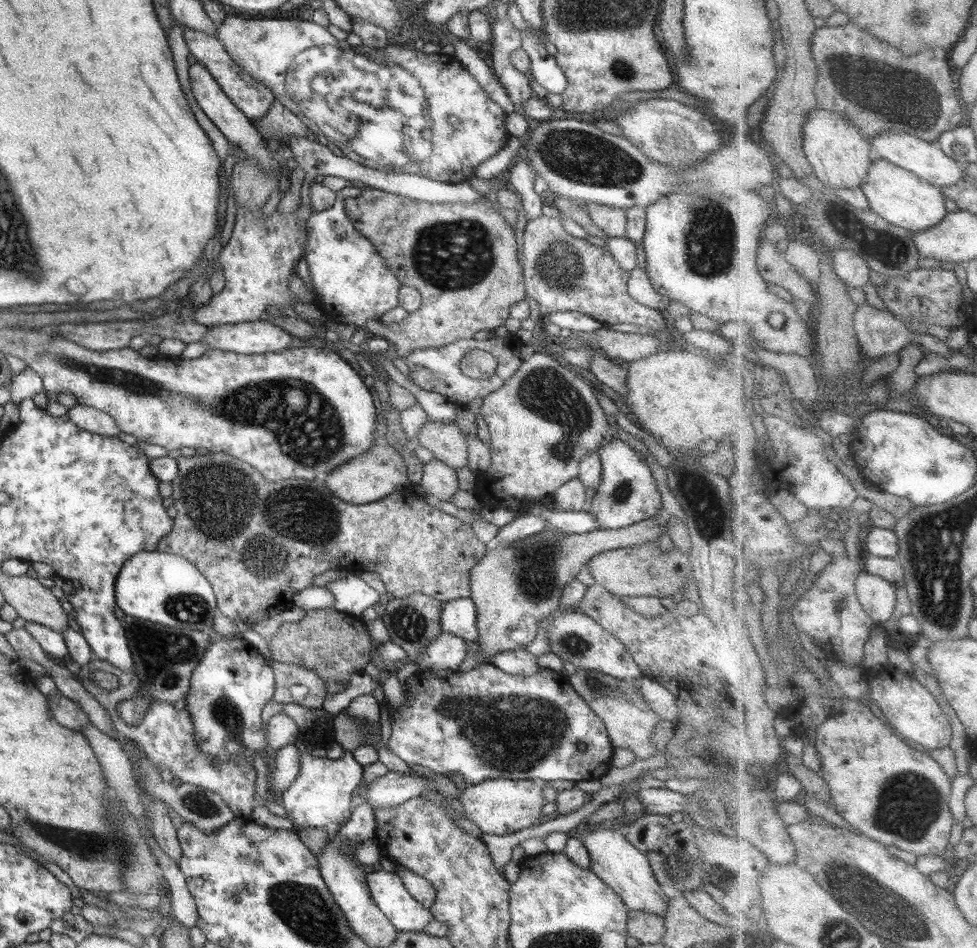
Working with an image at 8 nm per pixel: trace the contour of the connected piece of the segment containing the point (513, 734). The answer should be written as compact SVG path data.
M491 662L480 663L472 670L464 671L448 671L443 676L435 676L432 673L420 674L417 672L413 678L410 678L410 684L404 688L404 702L400 706L400 710L388 710L390 717L390 740L386 747L396 757L399 757L404 762L411 765L413 768L416 766L423 766L436 772L436 774L446 774L451 776L453 773L458 772L464 776L465 782L470 785L478 784L486 780L494 780L496 778L508 778L510 780L533 780L533 781L547 781L550 780L592 780L594 779L594 772L604 771L602 766L604 764L611 764L613 758L614 748L610 743L610 738L606 732L603 721L587 706L587 703L573 690L570 685L569 678L560 670L542 665L537 674L532 676L513 676L507 674L500 668L496 668Z

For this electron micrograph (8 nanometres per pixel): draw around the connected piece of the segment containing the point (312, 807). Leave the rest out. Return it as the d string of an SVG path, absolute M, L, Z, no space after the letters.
M301 731L297 738L295 746L299 751L299 768L298 776L294 778L292 784L288 786L288 790L282 793L282 803L284 810L288 815L288 819L292 822L295 829L300 828L330 828L345 823L350 819L355 802L352 800L352 793L354 788L358 786L362 780L363 767L355 760L352 753L345 750L343 756L338 760L331 760L330 758L314 758L312 751L314 746L309 742L309 737L306 737L306 731Z

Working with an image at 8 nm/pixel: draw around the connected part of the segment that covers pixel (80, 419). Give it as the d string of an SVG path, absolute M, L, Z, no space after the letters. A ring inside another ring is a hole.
M76 404L68 409L67 415L73 423L76 423L76 426L88 432L108 437L118 437L120 434L116 419L91 406Z

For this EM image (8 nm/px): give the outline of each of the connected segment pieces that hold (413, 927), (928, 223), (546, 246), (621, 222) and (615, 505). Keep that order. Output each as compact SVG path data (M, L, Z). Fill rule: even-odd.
M393 867L366 874L370 896L378 908L390 919L394 928L404 932L422 932L434 919L432 911L416 901L404 886Z
M875 158L870 174L868 174L868 180L861 187L866 191L872 209L878 215L891 224L914 233L924 233L926 230L934 229L945 222L950 214L946 208L945 192L940 187L922 178L919 174L886 159Z
M545 215L530 219L522 232L518 254L527 296L538 302L540 312L544 317L552 312L580 312L601 323L646 326L654 330L653 336L664 337L667 335L674 339L668 343L668 346L663 345L661 351L683 350L681 342L678 340L679 335L672 330L670 320L665 313L636 301L628 293L629 272L623 270L609 252L590 244L586 239L574 238L572 234L568 234L560 219Z
M597 202L584 205L590 218L608 237L626 237L626 209L603 206Z
M614 438L611 441L605 441L598 448L598 456L602 462L601 482L590 510L590 513L596 517L596 521L600 523L598 529L632 526L663 512L661 494L650 467L625 440Z

